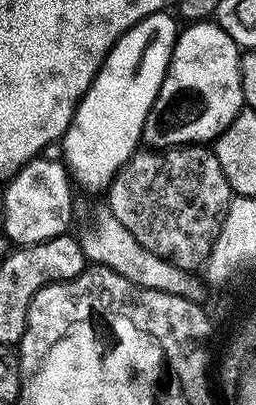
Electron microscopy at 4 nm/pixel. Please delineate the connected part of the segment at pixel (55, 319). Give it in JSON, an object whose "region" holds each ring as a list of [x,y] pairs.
{"region":[[[88,265],[82,273],[75,275],[73,279],[57,279],[56,289],[58,295],[50,301],[40,301],[38,297],[30,297],[27,300],[28,314],[22,319],[22,334],[18,339],[18,354],[20,368],[24,374],[24,385],[32,383],[32,375],[38,371],[38,361],[42,359],[44,351],[58,341],[72,323],[84,319],[92,311],[106,311],[106,313],[118,313],[124,315],[124,283],[125,277],[119,276],[108,267]]]}

